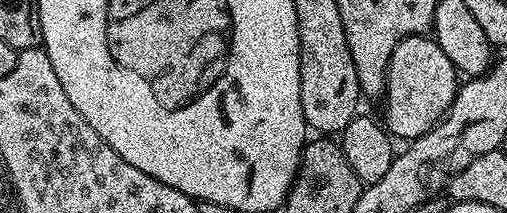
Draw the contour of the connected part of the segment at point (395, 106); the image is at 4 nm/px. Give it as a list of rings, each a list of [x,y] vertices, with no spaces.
[[[416,34],[403,39],[395,52],[391,52],[385,77],[385,129],[397,140],[412,140],[423,136],[445,117],[458,89],[459,71],[451,64],[451,60],[447,60],[447,52],[439,48],[436,38]]]

